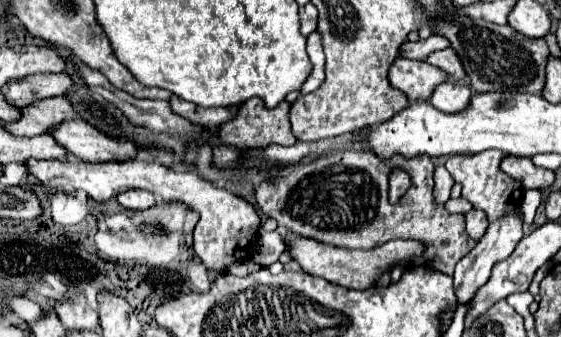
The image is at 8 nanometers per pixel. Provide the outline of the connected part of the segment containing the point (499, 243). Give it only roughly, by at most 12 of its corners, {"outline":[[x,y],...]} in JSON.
{"outline":[[506,216],[488,226],[456,264],[458,304],[490,278],[492,266],[520,242],[522,220]]}

